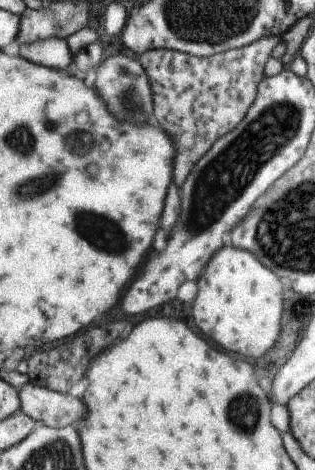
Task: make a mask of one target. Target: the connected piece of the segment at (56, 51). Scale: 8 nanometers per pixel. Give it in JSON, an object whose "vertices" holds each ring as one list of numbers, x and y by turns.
{"vertices":[[50,37,46,40,37,40,34,44,22,44,18,48,20,58,28,62,36,62,40,66,64,70,70,62,70,52,66,48,65,39]]}

